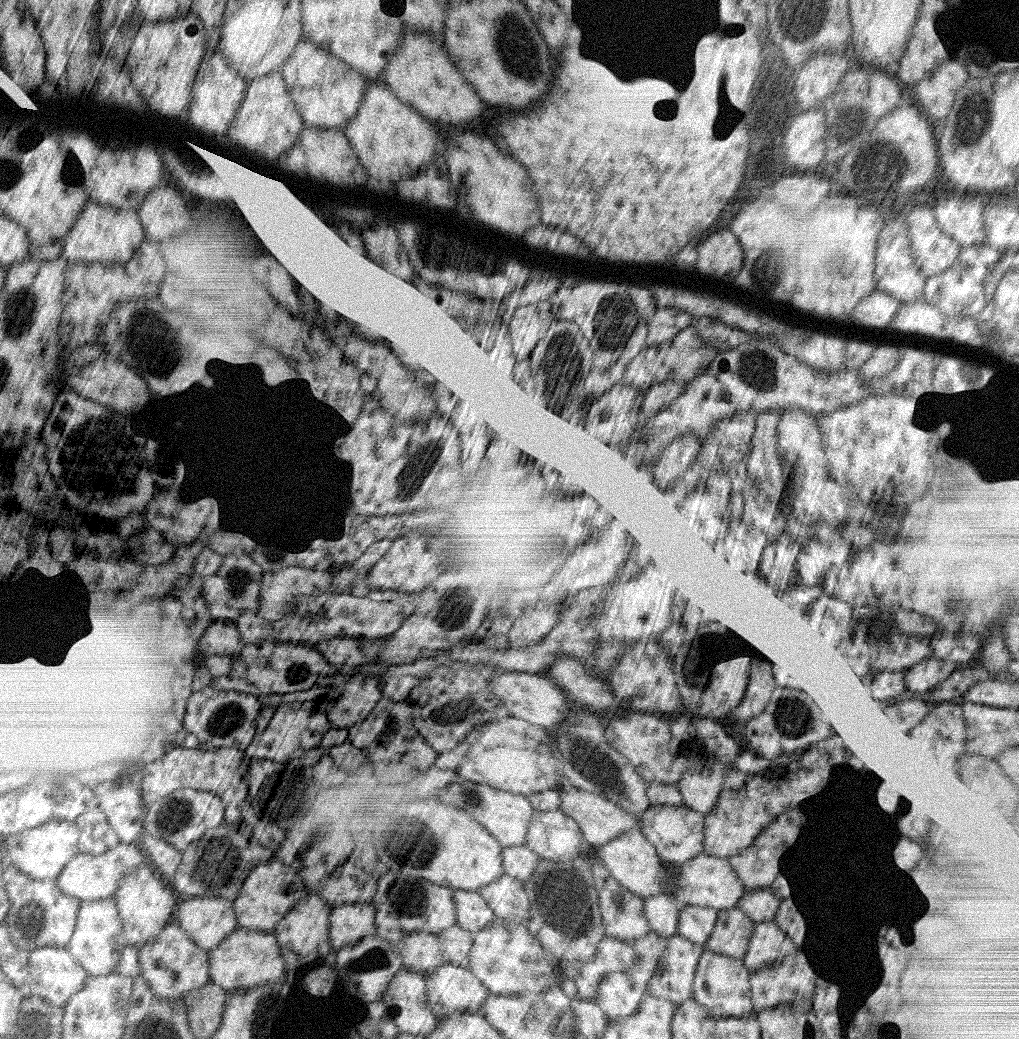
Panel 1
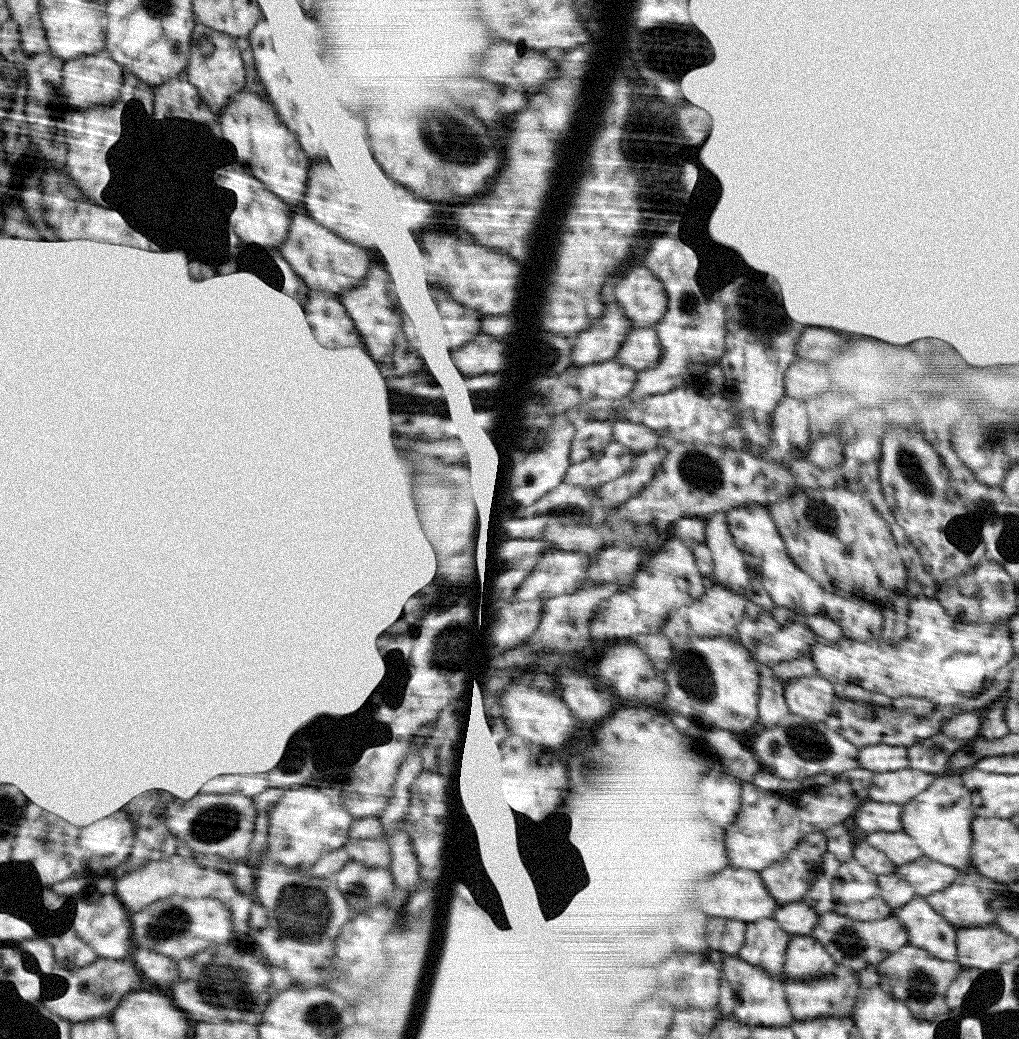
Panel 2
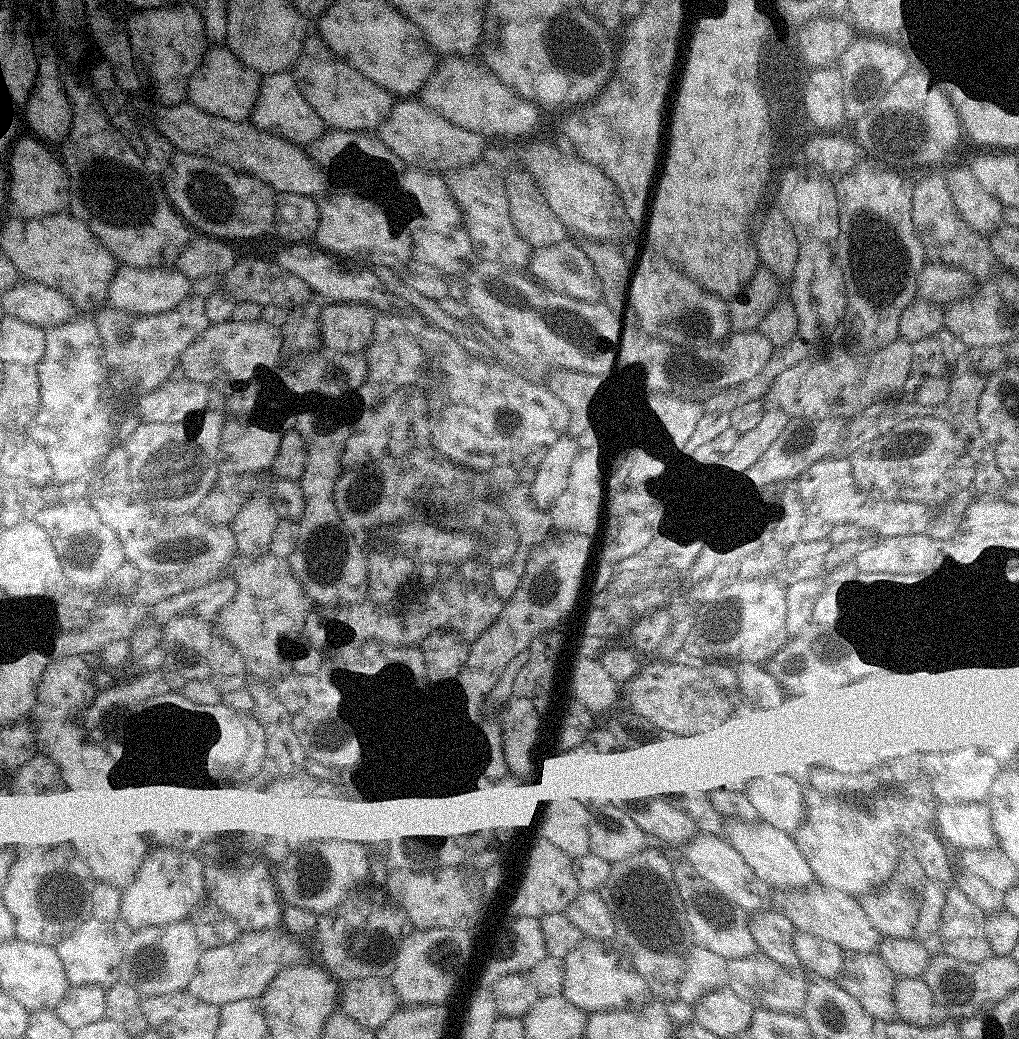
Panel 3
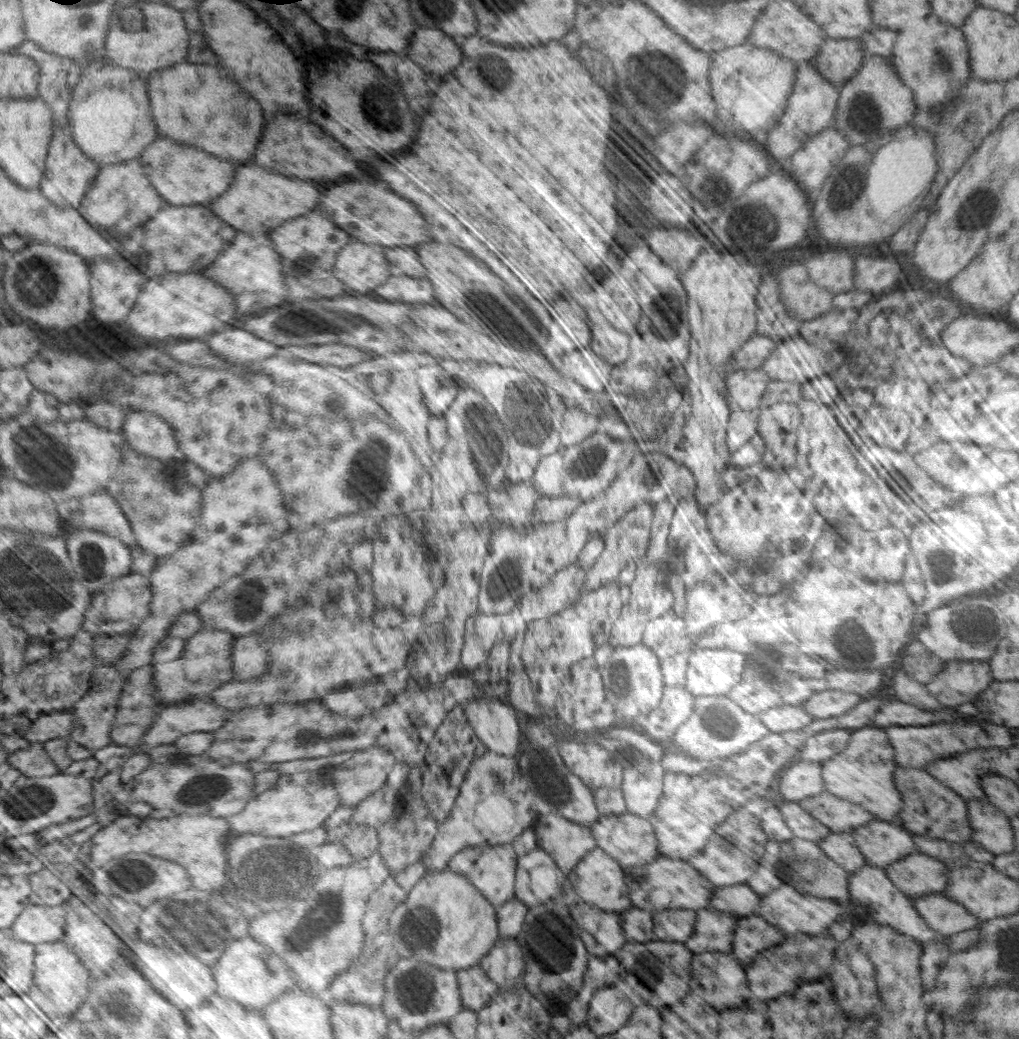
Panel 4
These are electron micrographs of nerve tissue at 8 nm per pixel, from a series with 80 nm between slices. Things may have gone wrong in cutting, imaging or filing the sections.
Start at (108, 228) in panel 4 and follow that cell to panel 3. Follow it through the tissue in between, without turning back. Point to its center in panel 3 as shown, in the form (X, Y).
(282, 112)

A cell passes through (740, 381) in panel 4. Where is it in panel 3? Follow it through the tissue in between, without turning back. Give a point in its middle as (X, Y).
(920, 319)

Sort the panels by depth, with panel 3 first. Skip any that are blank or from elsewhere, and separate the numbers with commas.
3, 2, 1, 4

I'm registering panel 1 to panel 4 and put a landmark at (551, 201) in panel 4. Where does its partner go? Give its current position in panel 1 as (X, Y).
(673, 165)

